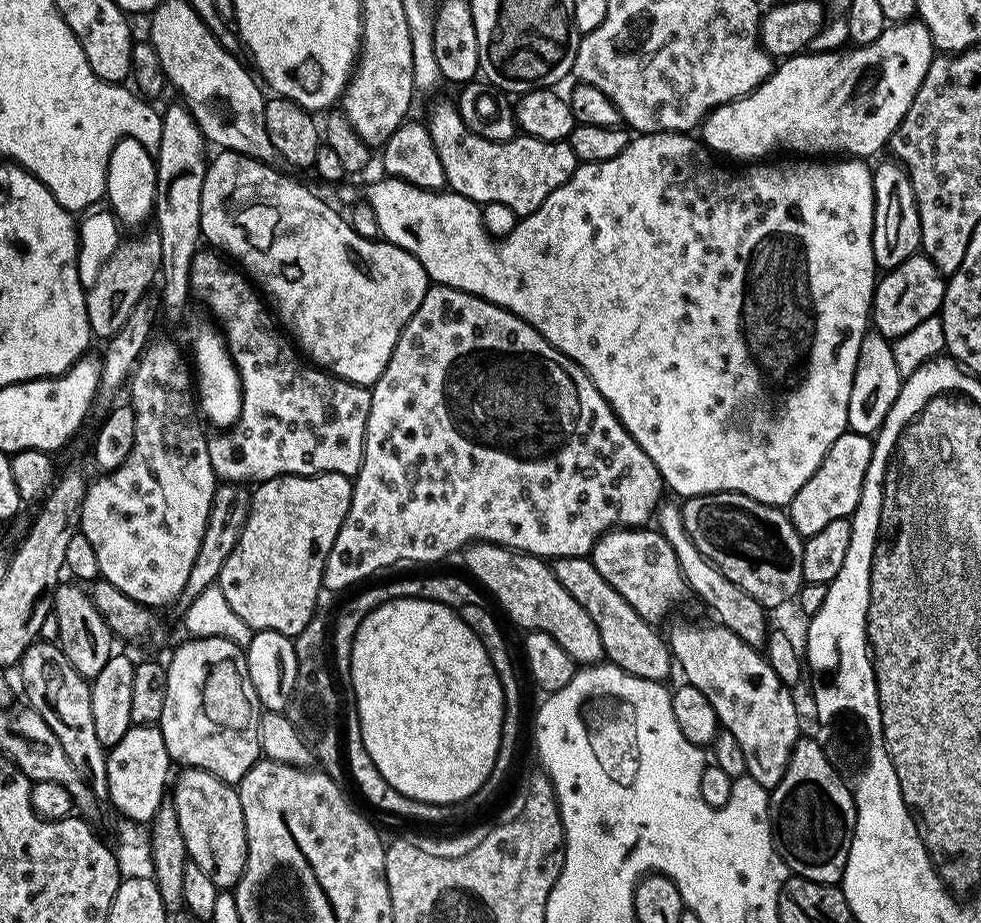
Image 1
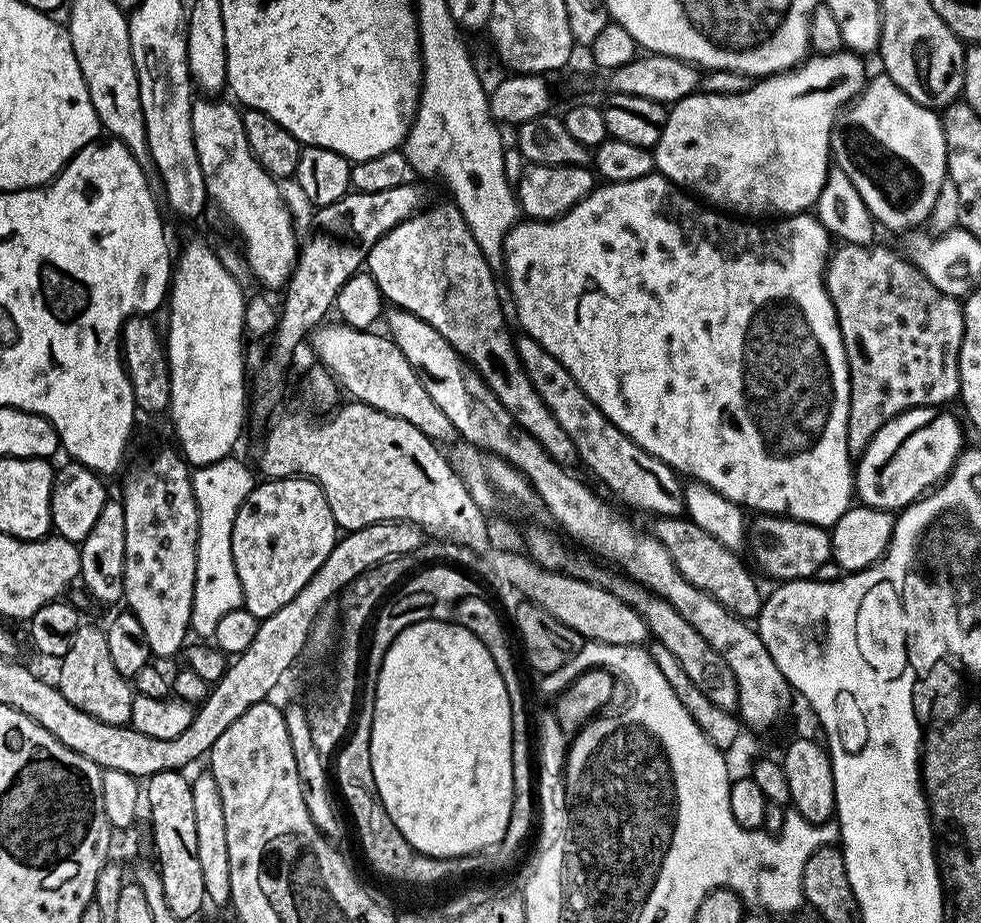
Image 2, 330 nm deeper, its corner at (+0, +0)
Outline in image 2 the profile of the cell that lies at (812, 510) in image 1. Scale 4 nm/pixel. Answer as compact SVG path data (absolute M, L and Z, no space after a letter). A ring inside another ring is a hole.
M939 407L912 408L888 420L886 426L882 426L882 430L870 438L866 450L854 464L854 492L863 507L903 510L948 477L965 444L959 422L944 411L948 410Z

